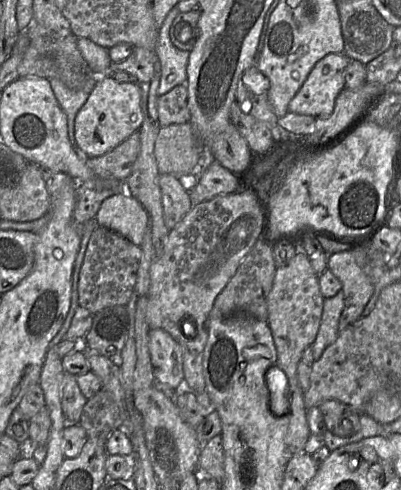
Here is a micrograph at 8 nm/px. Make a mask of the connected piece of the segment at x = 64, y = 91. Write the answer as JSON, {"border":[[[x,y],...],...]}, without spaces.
{"border":[[[90,68],[92,74],[89,75],[88,80],[82,88],[79,90],[69,89],[61,80],[50,79],[52,84],[52,89],[57,98],[61,108],[67,115],[67,131],[69,140],[71,139],[73,143],[77,143],[75,138],[75,118],[80,108],[87,101],[91,92],[95,88],[99,76]]]}

